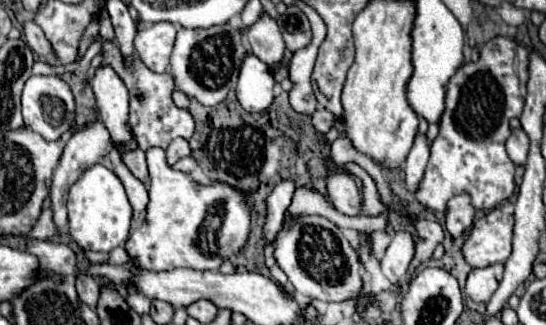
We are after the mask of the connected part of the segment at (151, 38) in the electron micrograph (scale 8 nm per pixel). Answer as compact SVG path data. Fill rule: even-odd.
M157 22L137 30L135 50L149 70L153 72L169 70L169 54L173 50L175 34L177 30L171 22Z

